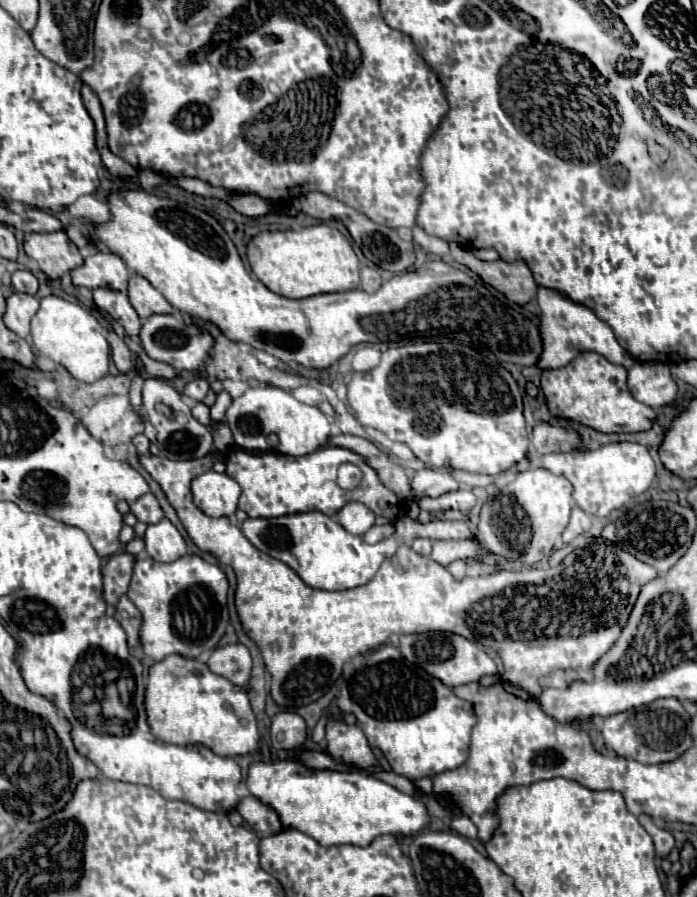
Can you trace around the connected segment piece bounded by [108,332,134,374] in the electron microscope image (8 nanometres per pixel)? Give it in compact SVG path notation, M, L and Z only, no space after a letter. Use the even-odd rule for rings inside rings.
M108 332L108 342L112 346L112 360L118 368L118 372L130 374L134 370L134 364L132 364L132 356L130 356L130 350L126 348L126 344L114 332Z

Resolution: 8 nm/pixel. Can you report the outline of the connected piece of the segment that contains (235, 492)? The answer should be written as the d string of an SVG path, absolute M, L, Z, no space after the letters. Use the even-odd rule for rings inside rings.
M208 470L192 480L194 504L212 518L232 516L238 506L238 498L242 494L238 482L228 474L218 474Z

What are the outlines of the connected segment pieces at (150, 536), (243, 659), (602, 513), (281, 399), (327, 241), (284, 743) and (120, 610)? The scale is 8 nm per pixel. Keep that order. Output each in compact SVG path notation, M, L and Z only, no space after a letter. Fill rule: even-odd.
M162 518L158 524L150 524L144 536L146 552L156 562L174 562L186 554L186 542L182 534L172 526L168 518Z
M230 644L216 648L208 660L208 668L218 674L228 678L230 682L238 686L246 686L250 680L250 670L252 670L252 658L246 646L242 644Z
M612 442L594 450L578 448L570 452L554 452L542 456L542 464L574 484L574 500L578 508L600 518L606 518L612 510L624 506L634 496L644 494L656 476L656 464L648 448L634 442Z
M252 386L240 398L232 400L226 412L234 442L246 452L280 452L288 456L306 456L316 452L330 438L328 418L314 406L298 402L290 392L274 386Z
M326 224L302 230L262 232L248 244L248 262L256 278L268 290L292 300L360 288L360 262L350 242L336 228Z
M280 712L272 718L270 740L276 750L296 750L304 746L306 738L306 722L302 716L294 712Z
M122 596L116 604L116 614L114 618L120 622L120 626L124 628L126 636L128 636L128 646L138 646L138 634L140 634L140 620L142 614L138 612L138 608L130 602L128 596Z

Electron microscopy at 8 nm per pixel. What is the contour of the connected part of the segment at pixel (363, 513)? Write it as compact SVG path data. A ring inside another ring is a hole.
M348 502L338 514L336 514L338 522L342 522L342 526L346 526L346 530L350 530L352 534L364 534L368 528L372 528L374 524L374 514L358 504L358 502Z

